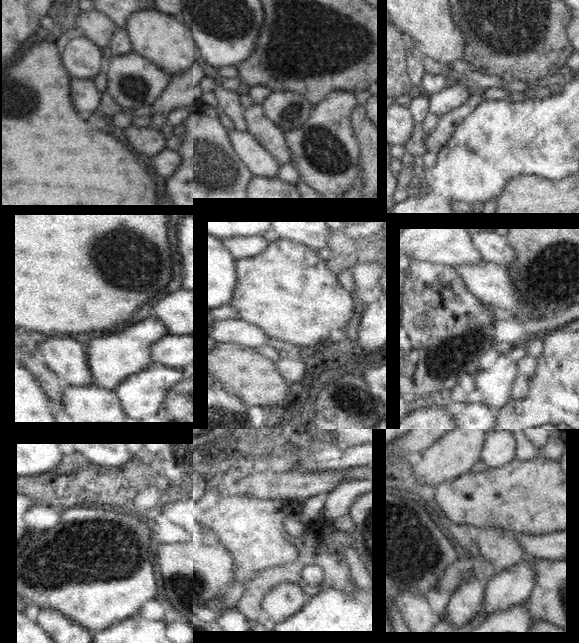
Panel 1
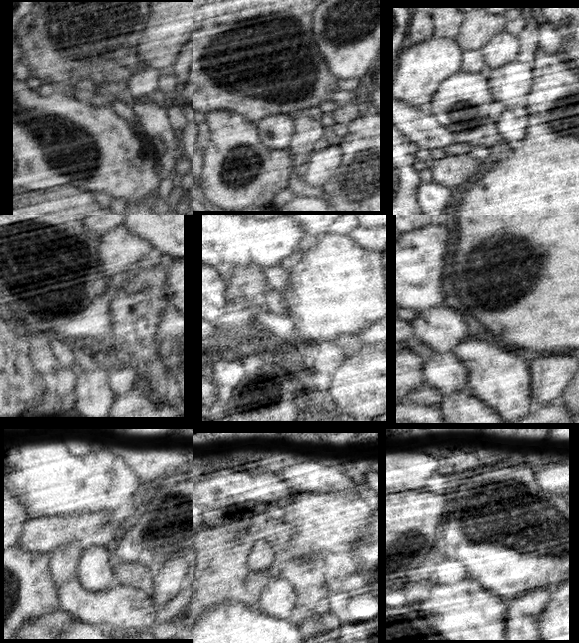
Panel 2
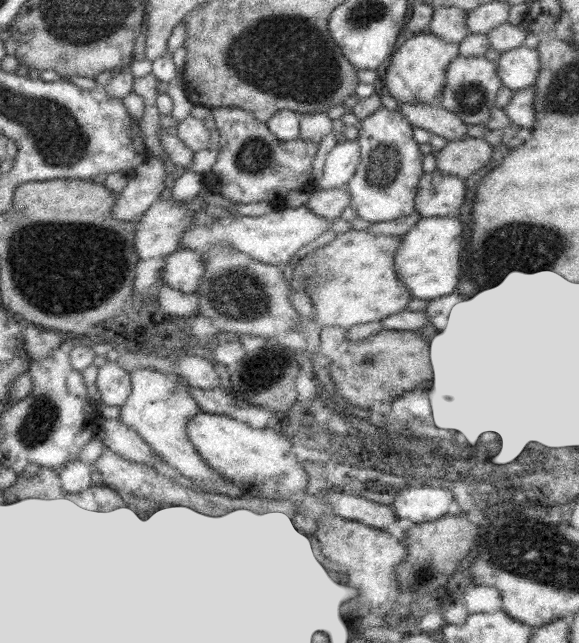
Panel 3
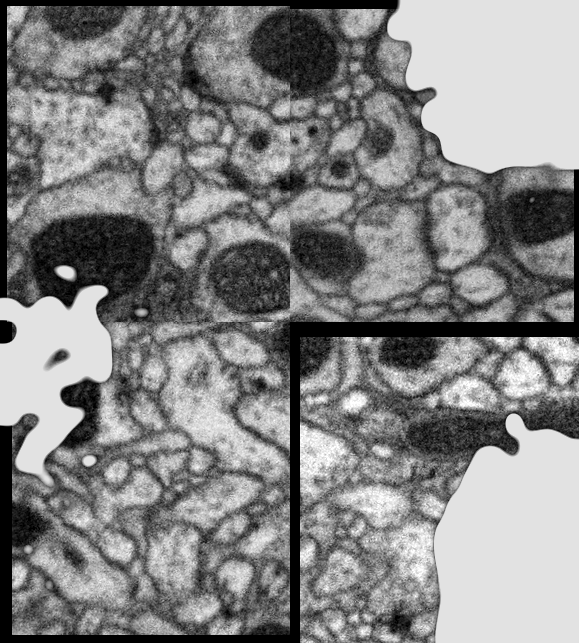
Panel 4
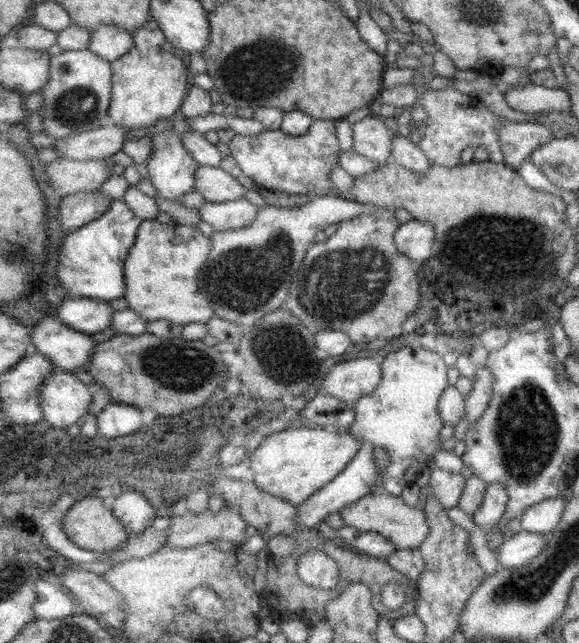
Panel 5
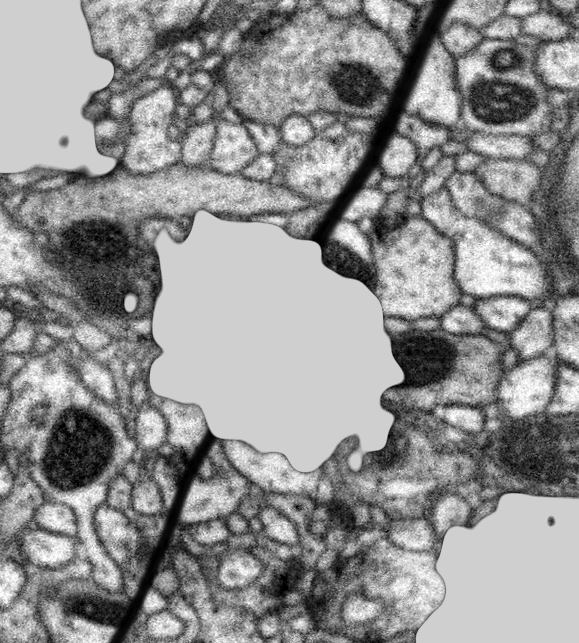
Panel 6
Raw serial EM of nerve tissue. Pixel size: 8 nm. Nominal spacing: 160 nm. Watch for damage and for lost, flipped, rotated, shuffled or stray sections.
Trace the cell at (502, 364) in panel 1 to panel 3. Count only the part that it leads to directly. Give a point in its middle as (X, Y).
(113, 382)

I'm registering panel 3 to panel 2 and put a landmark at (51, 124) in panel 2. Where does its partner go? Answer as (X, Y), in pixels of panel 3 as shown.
(39, 115)

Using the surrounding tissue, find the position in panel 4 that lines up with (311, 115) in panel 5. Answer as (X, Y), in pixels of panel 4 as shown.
(269, 100)

